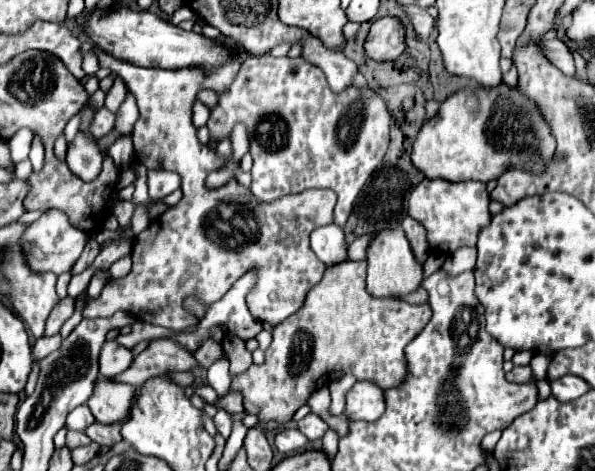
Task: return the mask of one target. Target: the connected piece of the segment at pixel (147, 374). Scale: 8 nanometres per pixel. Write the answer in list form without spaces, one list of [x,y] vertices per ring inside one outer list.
[[[154,339],[140,355],[134,357],[132,367],[114,379],[140,387],[148,379],[164,375],[166,371],[190,371],[192,367],[196,367],[196,359],[190,351],[170,339]]]

